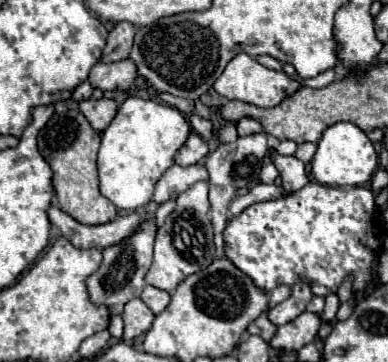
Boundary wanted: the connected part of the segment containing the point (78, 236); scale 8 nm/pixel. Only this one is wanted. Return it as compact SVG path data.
M50 206L48 208L48 220L76 248L98 248L98 250L102 250L102 248L112 246L112 244L124 240L126 236L130 236L134 232L134 228L138 226L138 222L142 220L142 216L132 212L128 216L118 216L116 220L106 222L106 224L86 226L86 224L76 222L72 216L62 212L60 208Z

